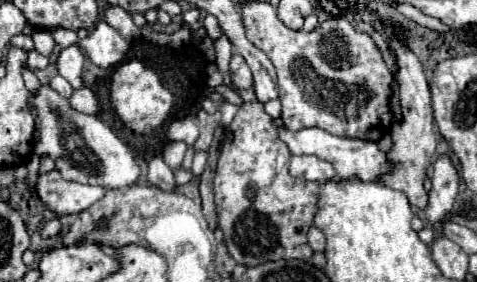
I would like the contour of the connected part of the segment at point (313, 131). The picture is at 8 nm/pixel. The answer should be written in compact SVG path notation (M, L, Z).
M275 119L275 125L279 129L279 137L287 143L289 151L293 155L317 155L319 159L325 159L335 165L337 175L341 179L359 179L359 181L377 181L377 175L383 175L391 171L391 163L387 161L385 153L373 143L373 141L363 141L363 139L347 139L347 137L337 137L331 135L323 129L311 127L311 129L301 129L301 131L289 131L287 127L281 127L281 119Z

